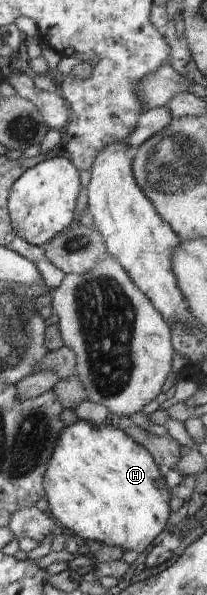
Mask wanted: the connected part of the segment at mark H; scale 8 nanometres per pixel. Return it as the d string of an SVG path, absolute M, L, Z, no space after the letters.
M79 420L65 426L48 461L43 483L54 518L60 520L63 529L80 543L96 541L120 546L124 552L134 550L141 553L168 526L171 492L166 485L164 470L154 462L144 446L134 442L111 422L97 427Z

